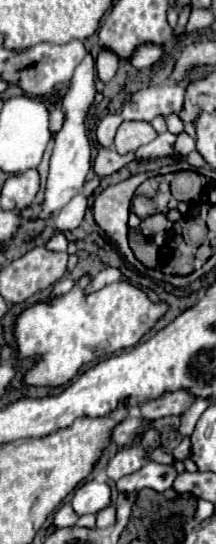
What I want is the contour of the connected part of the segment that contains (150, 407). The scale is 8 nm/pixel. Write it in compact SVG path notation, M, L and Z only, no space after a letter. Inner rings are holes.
M175 391L175 393L167 393L161 399L149 401L141 405L141 417L147 423L153 423L157 419L163 417L171 417L171 415L181 415L189 409L189 405L195 401L193 395L189 395L187 391Z

